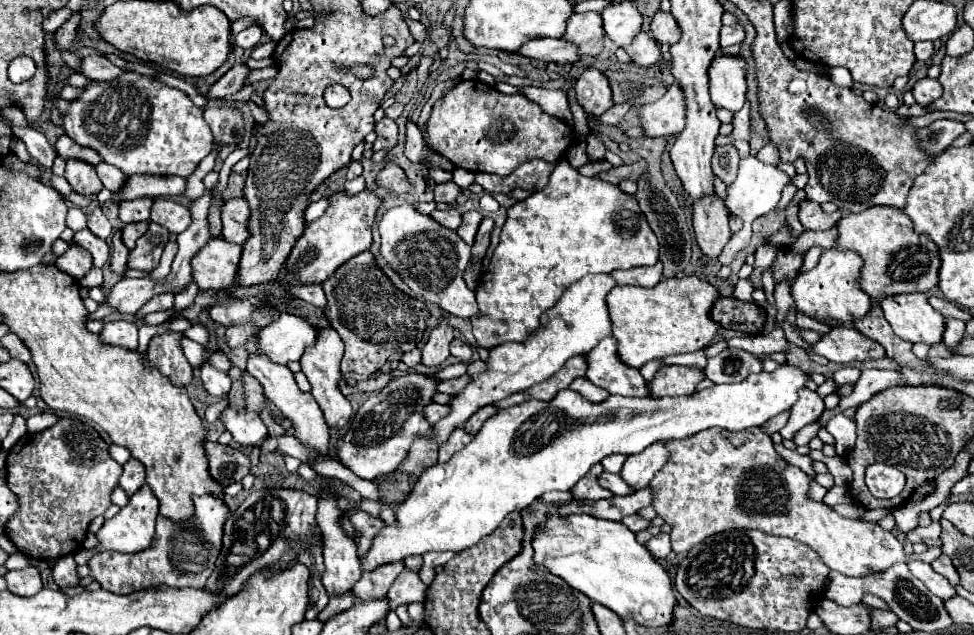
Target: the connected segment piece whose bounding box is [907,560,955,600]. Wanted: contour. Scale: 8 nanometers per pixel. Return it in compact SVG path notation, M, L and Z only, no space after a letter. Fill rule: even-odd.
M913 560L907 564L911 574L915 578L919 578L935 596L939 596L941 600L949 600L951 596L955 596L955 588L947 582L947 578L943 578L941 574L937 574L929 564L925 562L919 562L919 560Z

